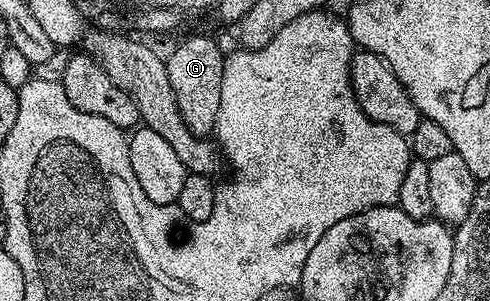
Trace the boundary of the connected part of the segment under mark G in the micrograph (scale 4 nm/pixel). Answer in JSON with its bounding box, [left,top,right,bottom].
[166,36,225,137]

